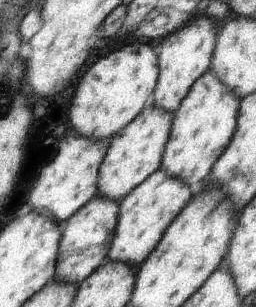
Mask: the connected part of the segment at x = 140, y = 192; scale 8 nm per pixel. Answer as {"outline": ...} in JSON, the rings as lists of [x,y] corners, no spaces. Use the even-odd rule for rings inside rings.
{"outline":[[[163,168],[147,178],[121,200],[118,226],[109,258],[133,264],[136,268],[141,267],[141,264],[154,253],[167,228],[182,213],[187,202],[194,197],[194,190],[182,179],[170,176]]]}

